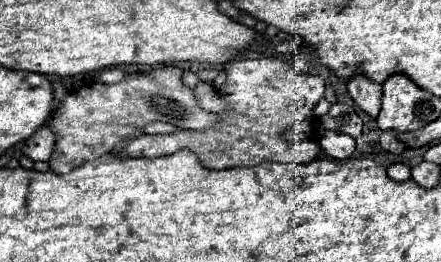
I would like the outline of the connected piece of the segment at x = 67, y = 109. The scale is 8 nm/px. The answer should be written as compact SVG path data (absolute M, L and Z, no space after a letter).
M164 66L126 74L126 78L116 84L88 84L70 92L48 120L50 130L56 134L56 146L48 162L50 170L66 174L88 160L116 150L124 140L156 120L188 130L210 128L216 122L216 116L200 108L194 92L182 84L182 74L184 70L178 66Z

